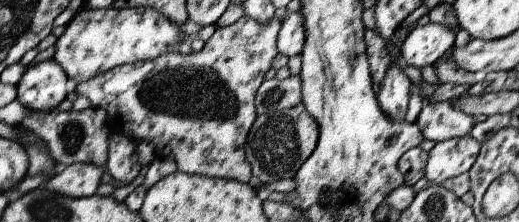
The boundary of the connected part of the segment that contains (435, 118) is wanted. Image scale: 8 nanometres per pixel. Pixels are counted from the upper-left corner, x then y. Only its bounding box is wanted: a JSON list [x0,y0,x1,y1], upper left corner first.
[416,102,475,142]

